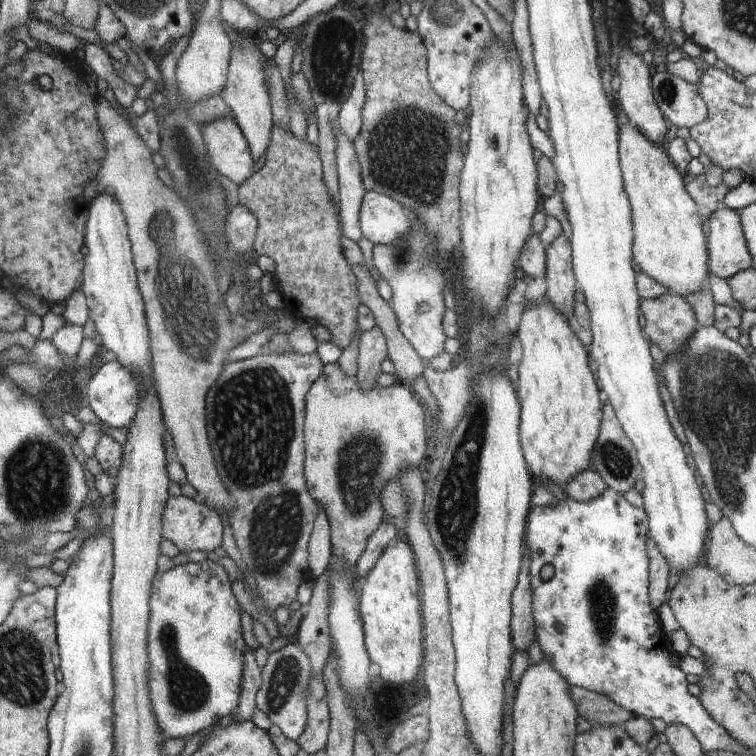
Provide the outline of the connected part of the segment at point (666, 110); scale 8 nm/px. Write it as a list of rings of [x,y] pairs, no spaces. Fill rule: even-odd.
[[[666,71],[652,73],[651,88],[663,118],[678,129],[688,130],[707,120],[707,107],[696,85]]]

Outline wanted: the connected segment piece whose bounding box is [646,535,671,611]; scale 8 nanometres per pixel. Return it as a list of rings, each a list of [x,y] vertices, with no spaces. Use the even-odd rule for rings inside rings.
[[[649,535],[646,540],[646,549],[649,557],[649,598],[653,608],[658,611],[666,600],[665,594],[668,590],[671,568]]]

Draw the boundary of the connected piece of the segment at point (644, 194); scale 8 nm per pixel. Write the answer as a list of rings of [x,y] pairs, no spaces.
[[[621,122],[619,130],[619,164],[624,191],[631,209],[633,229],[632,255],[636,268],[652,280],[668,289],[669,293],[685,299],[708,288],[709,257],[702,219],[698,216],[697,204],[685,190],[681,174],[663,152],[662,146],[650,143],[630,122]]]

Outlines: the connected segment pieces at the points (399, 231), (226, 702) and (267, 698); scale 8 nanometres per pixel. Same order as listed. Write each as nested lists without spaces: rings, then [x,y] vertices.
[[[366,191],[359,213],[359,226],[363,238],[374,245],[394,245],[407,236],[413,220],[406,215],[405,208],[388,196]]]
[[[206,560],[157,572],[149,608],[147,684],[155,720],[165,738],[191,738],[197,733],[208,732],[222,718],[234,714],[238,707],[247,646],[241,626],[242,611],[234,599],[226,567]]]
[[[290,642],[277,652],[272,652],[268,658],[268,663],[261,669],[262,685],[255,697],[255,704],[261,712],[266,714],[272,725],[278,726],[280,731],[290,741],[296,742],[304,733],[307,724],[307,698],[309,692],[309,683],[311,680],[311,663],[308,656],[296,645]]]

